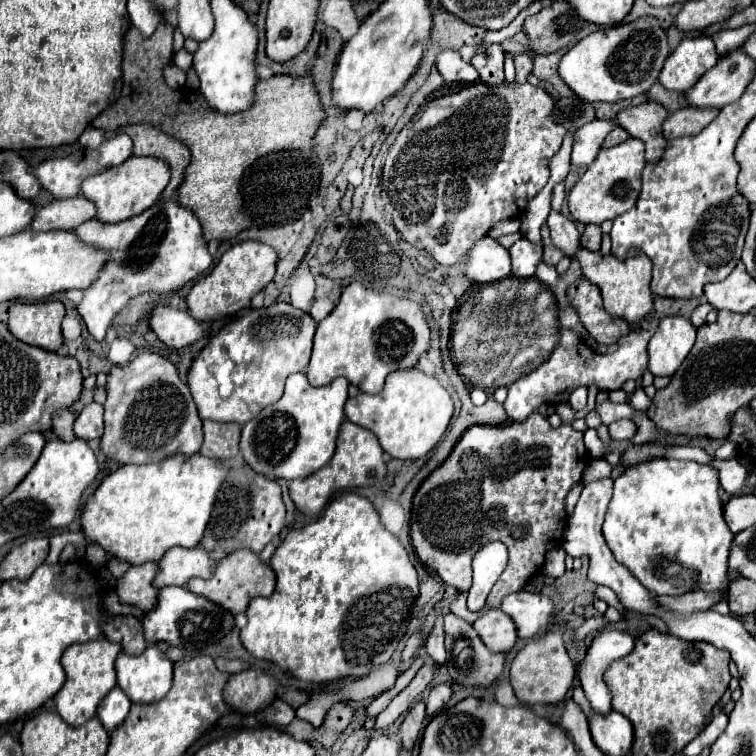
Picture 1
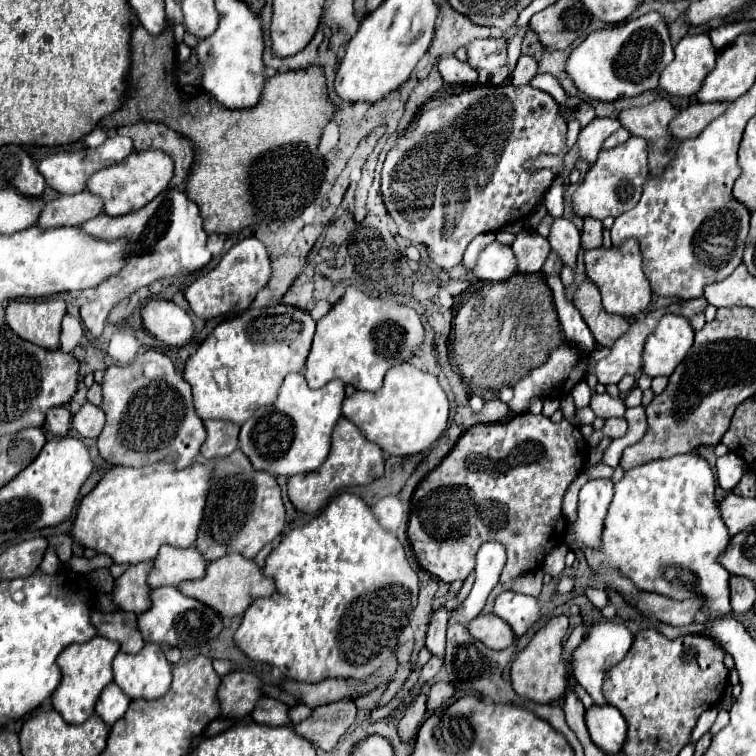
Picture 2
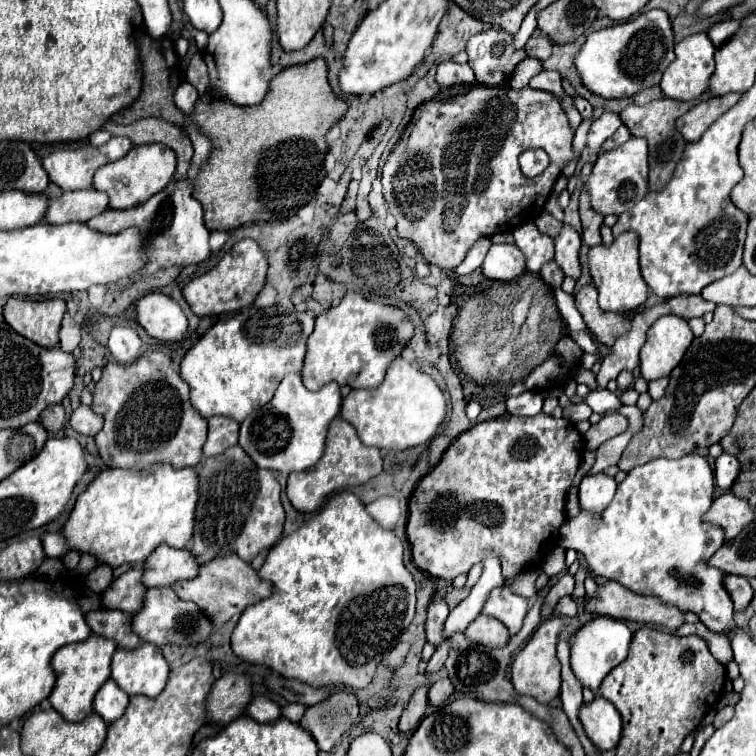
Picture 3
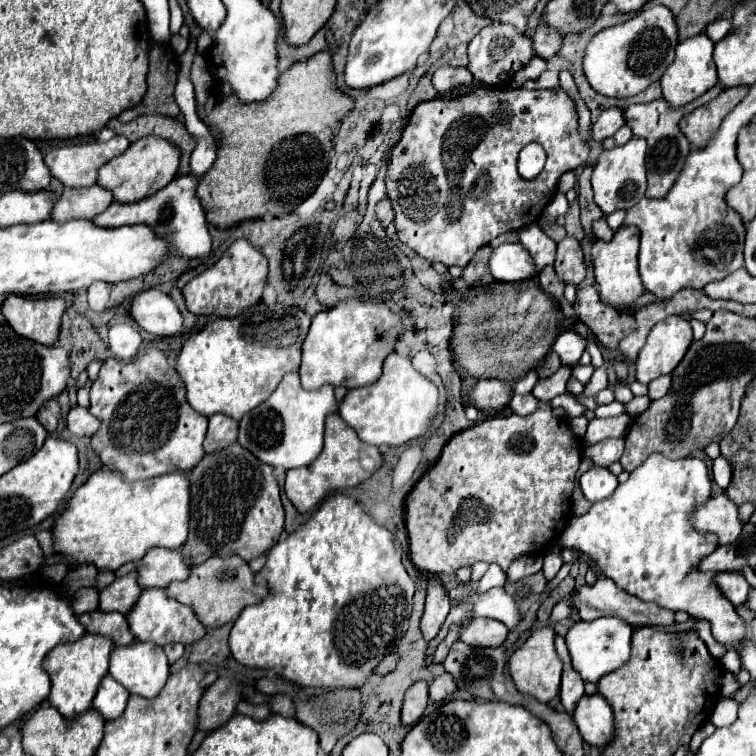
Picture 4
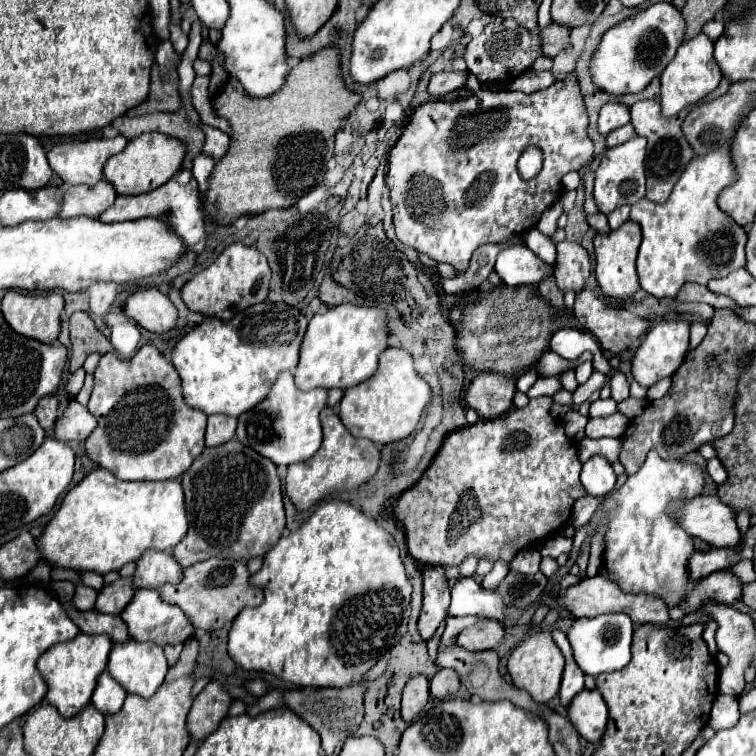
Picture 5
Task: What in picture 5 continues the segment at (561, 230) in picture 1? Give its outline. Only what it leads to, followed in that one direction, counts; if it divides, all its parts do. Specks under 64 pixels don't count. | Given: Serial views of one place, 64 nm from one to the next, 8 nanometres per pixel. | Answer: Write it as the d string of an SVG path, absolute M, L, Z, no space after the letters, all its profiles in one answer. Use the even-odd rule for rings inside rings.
M562 240L556 244L558 258L554 264L554 278L556 284L568 292L580 292L584 288L584 282L591 274L591 262L588 260L588 252L578 244L570 240Z

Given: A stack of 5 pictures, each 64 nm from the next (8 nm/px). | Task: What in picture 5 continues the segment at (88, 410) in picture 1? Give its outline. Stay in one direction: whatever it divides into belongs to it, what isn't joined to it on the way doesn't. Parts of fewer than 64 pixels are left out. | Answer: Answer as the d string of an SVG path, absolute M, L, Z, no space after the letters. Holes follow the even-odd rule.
M72 400L68 404L68 408L64 410L62 418L56 422L54 426L54 436L70 442L70 440L86 440L94 428L96 428L96 418L76 400Z

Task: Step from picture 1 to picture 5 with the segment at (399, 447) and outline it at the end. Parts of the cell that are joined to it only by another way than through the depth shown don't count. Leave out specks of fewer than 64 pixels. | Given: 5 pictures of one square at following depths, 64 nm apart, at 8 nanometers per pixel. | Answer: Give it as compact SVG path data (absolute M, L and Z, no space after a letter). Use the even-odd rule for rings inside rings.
M388 348L384 356L380 356L380 368L376 376L344 392L338 414L342 424L354 436L368 438L374 444L392 444L408 438L418 428L418 422L426 412L426 408L430 406L430 400L432 388L414 370L412 356L404 350Z

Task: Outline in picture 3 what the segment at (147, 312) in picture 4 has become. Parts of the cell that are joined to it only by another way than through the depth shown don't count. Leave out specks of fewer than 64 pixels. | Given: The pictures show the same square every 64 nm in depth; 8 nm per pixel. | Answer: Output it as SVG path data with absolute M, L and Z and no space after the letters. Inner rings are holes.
M146 294L136 304L138 324L156 340L182 342L188 332L184 310L166 294Z

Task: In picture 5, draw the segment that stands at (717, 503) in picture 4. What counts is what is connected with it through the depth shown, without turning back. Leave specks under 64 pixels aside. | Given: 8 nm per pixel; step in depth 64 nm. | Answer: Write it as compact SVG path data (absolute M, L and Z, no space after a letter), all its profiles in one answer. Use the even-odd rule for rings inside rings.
M698 496L696 500L688 500L688 504L672 504L670 512L688 534L716 548L740 542L736 512L718 496Z

